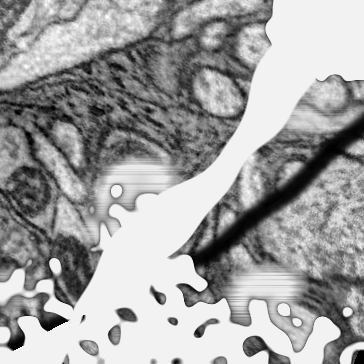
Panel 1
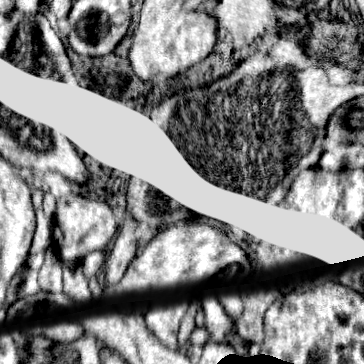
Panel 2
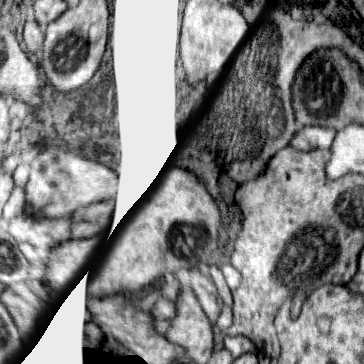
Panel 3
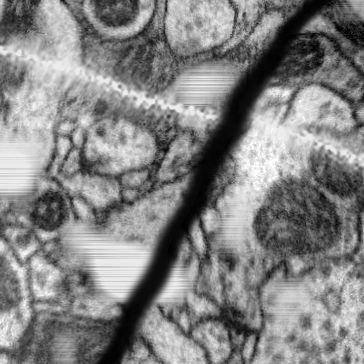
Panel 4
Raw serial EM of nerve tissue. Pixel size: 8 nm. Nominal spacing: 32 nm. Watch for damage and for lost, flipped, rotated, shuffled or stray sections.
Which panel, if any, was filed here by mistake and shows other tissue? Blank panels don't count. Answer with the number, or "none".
1

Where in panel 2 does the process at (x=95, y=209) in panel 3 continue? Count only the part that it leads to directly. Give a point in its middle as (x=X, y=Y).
(x=92, y=265)

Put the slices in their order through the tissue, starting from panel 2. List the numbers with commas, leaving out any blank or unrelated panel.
2, 4, 3

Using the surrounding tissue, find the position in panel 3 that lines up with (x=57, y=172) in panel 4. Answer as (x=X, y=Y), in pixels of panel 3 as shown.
(x=0, y=219)

